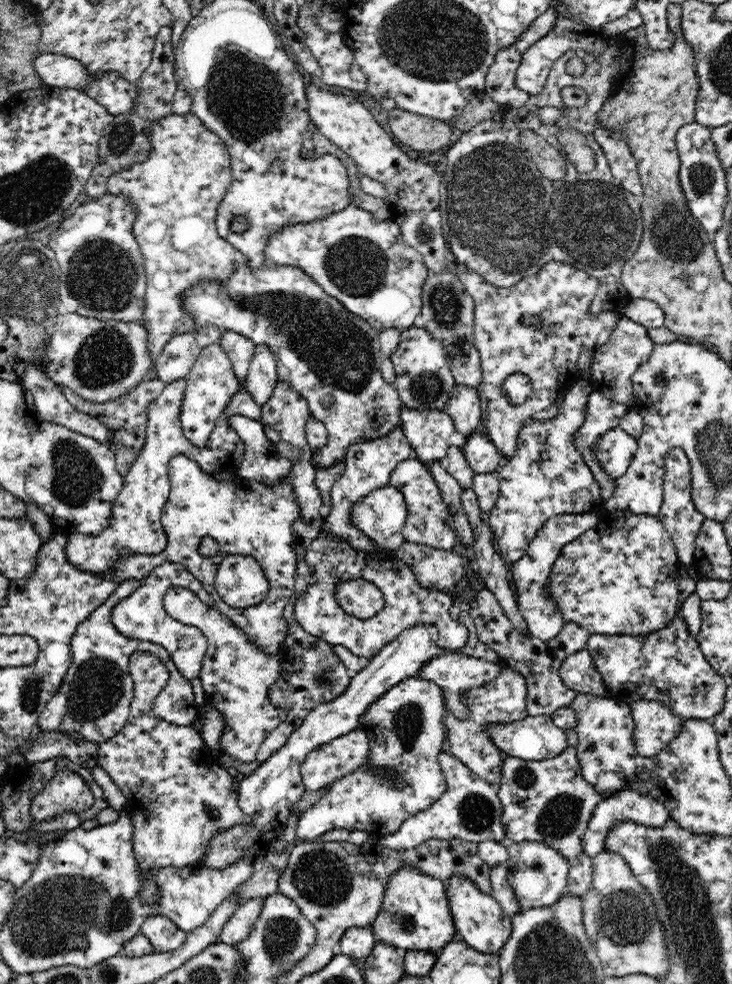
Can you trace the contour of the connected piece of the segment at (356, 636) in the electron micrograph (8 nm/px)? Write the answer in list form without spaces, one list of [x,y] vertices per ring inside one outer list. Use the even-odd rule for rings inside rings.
[[[321,531],[308,546],[304,561],[312,572],[312,584],[306,588],[304,594],[293,600],[292,605],[299,625],[309,632],[312,638],[343,646],[352,654],[369,659],[376,656],[386,644],[390,644],[402,630],[418,624],[432,624],[437,627],[439,630],[437,643],[442,649],[456,652],[466,644],[468,629],[462,623],[454,621],[448,613],[453,604],[452,595],[420,586],[408,564],[404,564],[404,561],[395,555],[379,551],[360,552],[351,548],[349,543],[341,538],[335,538],[329,532]],[[352,578],[363,578],[383,592],[384,608],[369,622],[346,614],[335,599],[336,586]]]

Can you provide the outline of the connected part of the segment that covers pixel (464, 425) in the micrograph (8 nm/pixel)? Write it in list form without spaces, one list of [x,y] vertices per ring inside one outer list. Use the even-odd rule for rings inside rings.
[[[456,384],[449,395],[443,410],[451,416],[456,432],[467,439],[472,432],[476,432],[482,418],[477,388]]]

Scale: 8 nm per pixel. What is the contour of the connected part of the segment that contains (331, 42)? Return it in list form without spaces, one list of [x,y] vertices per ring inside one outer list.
[[[302,2],[299,8],[299,15],[296,19],[297,25],[306,35],[305,43],[311,49],[312,54],[316,57],[322,70],[321,79],[327,85],[345,88],[350,91],[361,92],[367,90],[368,81],[366,81],[366,73],[358,67],[354,60],[354,53],[348,49],[348,45],[344,43],[342,33],[326,33],[320,27],[320,23],[316,21],[316,14],[323,10],[325,6],[332,7],[332,4],[323,2]]]

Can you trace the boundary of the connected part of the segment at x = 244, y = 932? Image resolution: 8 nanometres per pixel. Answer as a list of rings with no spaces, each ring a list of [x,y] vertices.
[[[256,897],[241,904],[223,926],[219,942],[233,947],[240,944],[250,934],[252,925],[258,921],[262,913],[263,899],[263,897]]]

